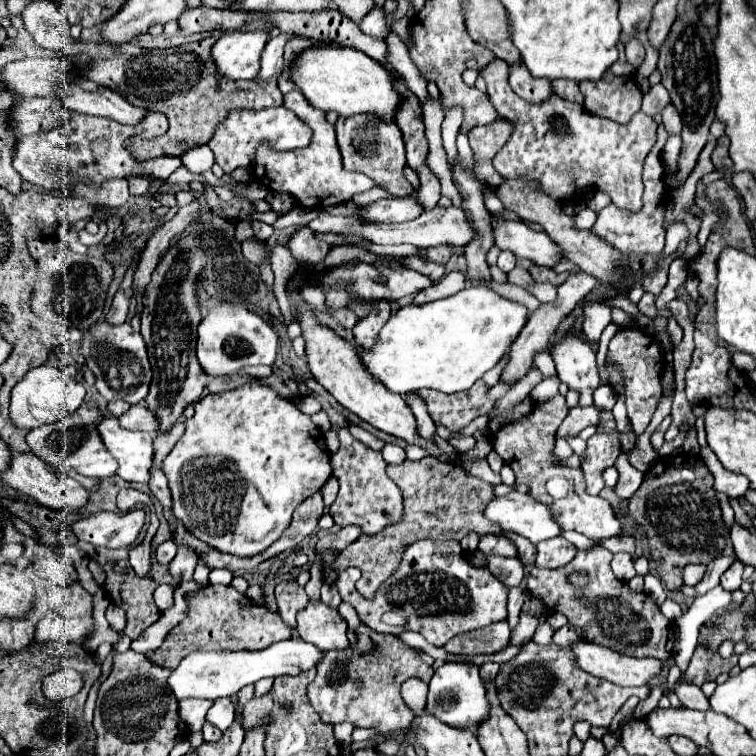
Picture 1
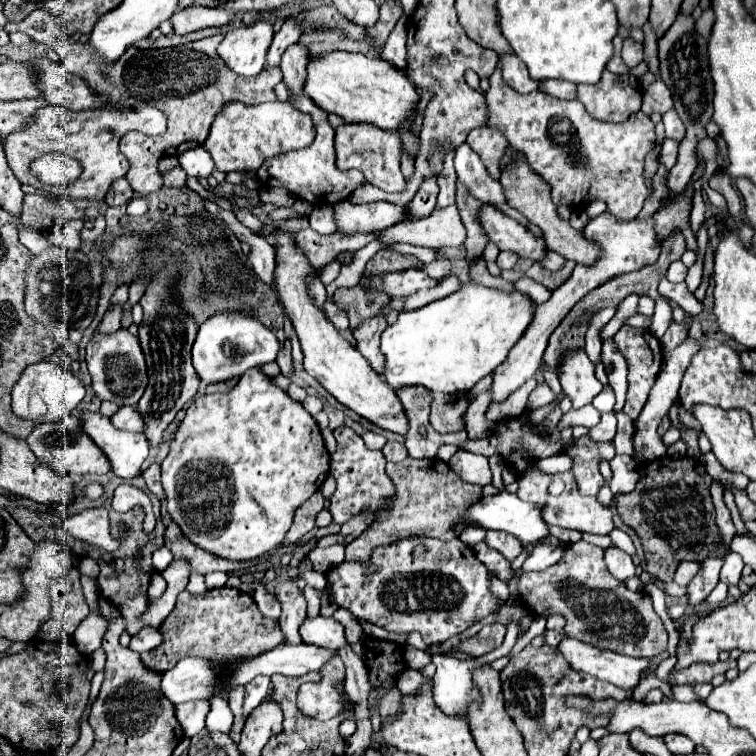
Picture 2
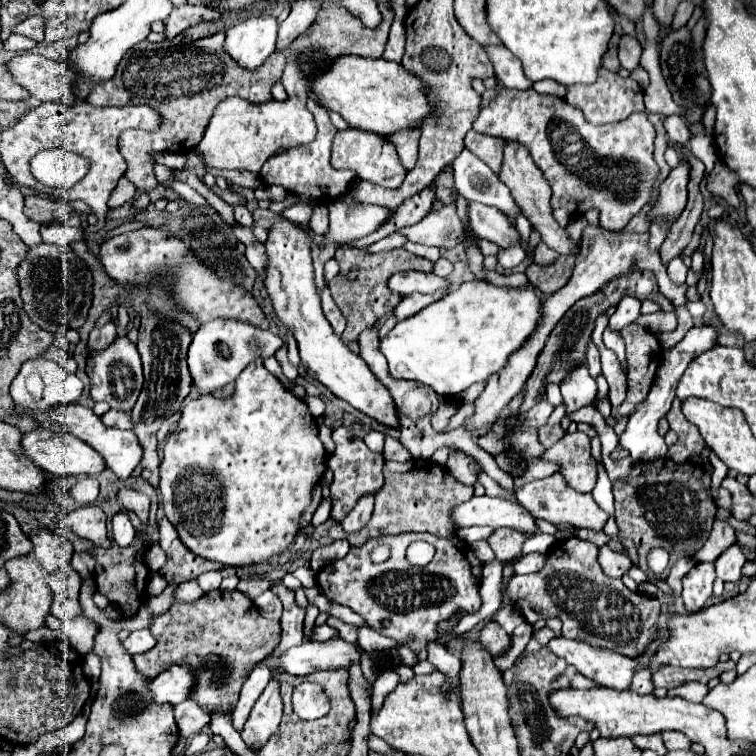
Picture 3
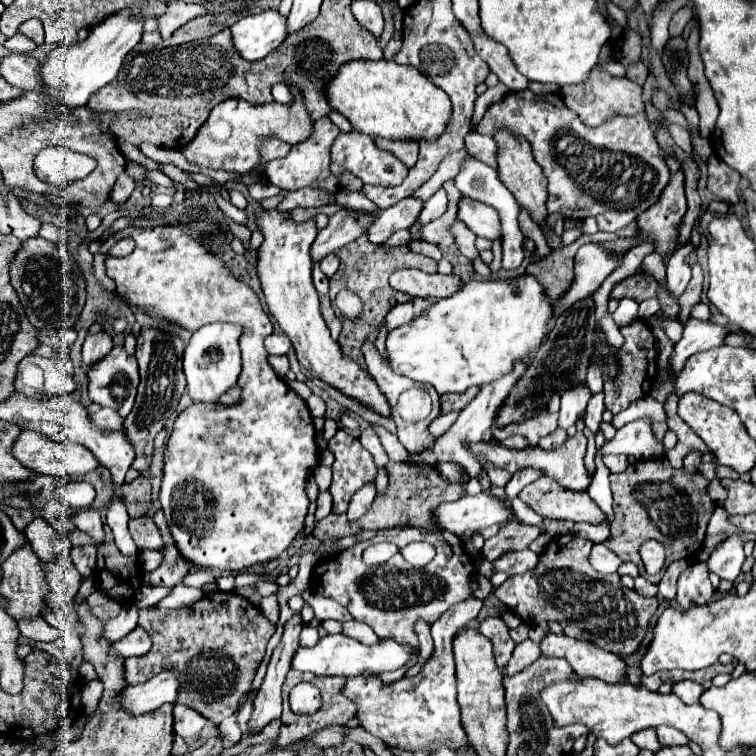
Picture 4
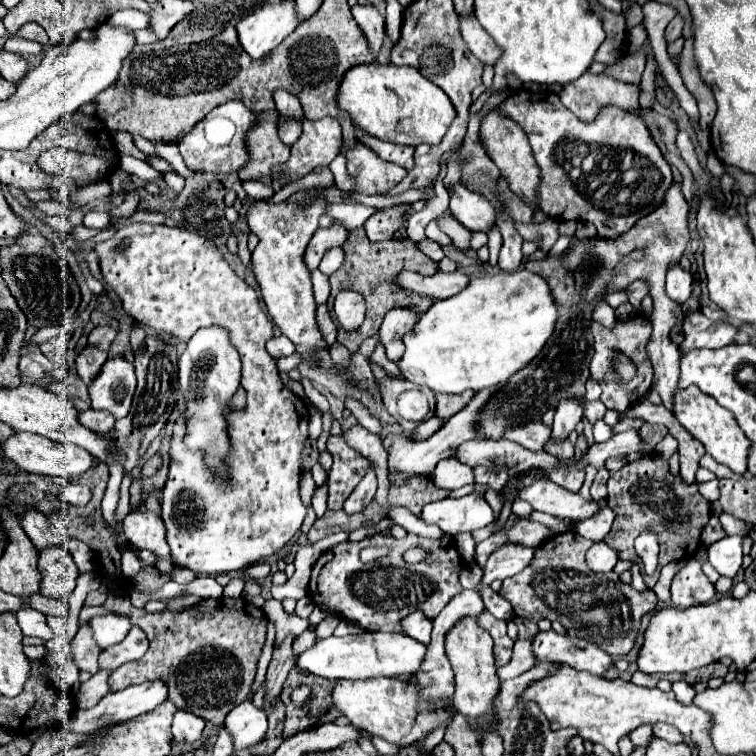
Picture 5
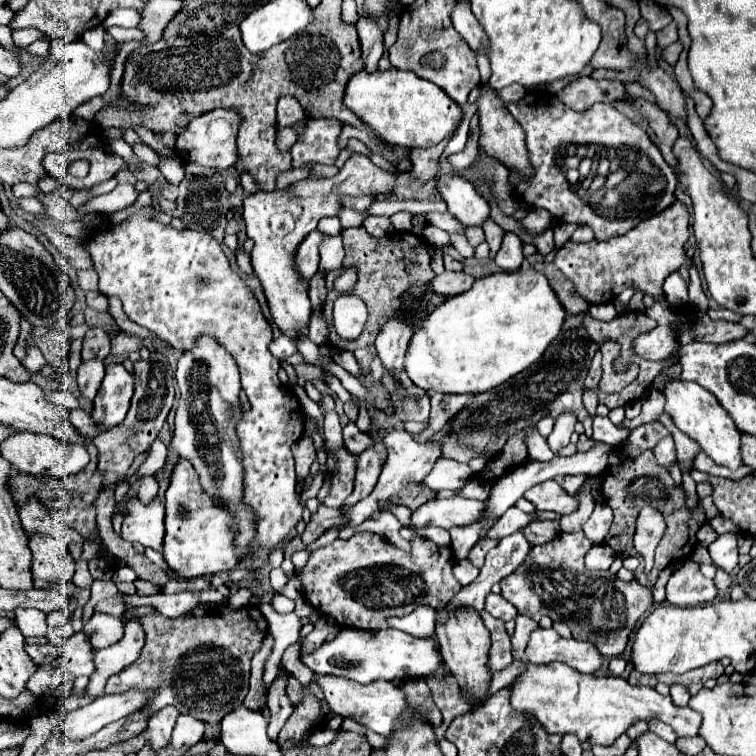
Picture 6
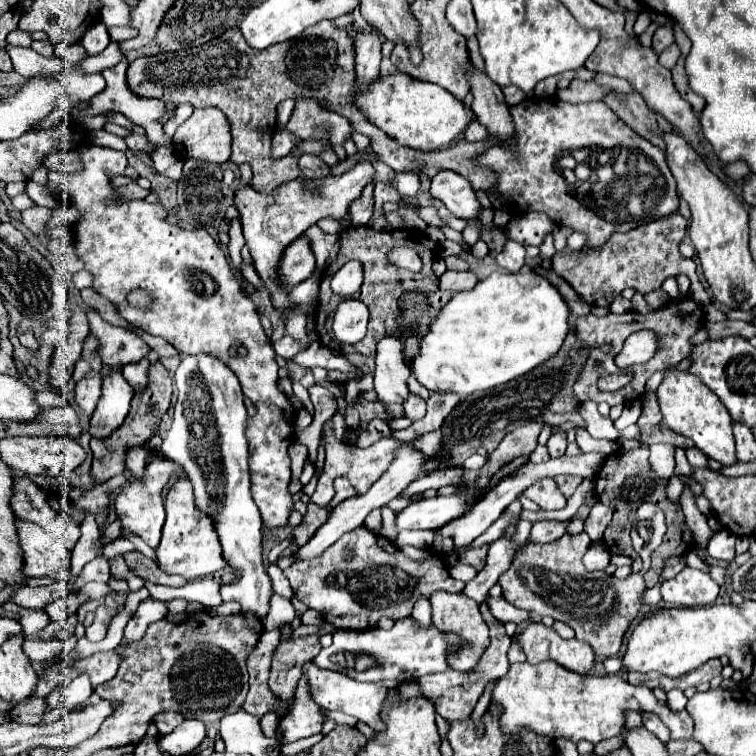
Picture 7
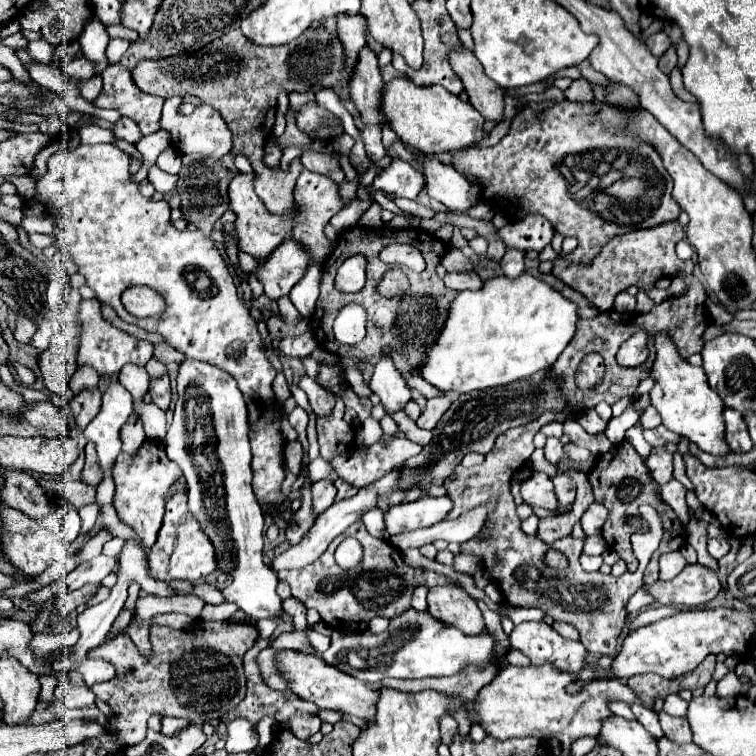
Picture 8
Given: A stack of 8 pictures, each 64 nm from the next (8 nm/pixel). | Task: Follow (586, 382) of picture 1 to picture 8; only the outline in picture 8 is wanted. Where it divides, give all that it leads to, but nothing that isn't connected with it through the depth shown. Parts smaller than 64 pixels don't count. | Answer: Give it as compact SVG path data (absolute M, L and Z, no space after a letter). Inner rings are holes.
M548 438L548 442L546 442L546 446L544 446L544 452L546 452L546 458L552 462L552 464L556 464L560 458L562 458L562 440L560 438Z

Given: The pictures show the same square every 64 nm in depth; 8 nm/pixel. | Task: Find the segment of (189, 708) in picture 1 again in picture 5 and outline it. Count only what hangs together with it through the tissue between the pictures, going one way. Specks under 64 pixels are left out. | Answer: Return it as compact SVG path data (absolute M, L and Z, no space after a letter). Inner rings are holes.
M176 710L174 722L172 722L172 734L176 742L196 742L202 736L204 720L196 718L196 714L188 714L184 710Z

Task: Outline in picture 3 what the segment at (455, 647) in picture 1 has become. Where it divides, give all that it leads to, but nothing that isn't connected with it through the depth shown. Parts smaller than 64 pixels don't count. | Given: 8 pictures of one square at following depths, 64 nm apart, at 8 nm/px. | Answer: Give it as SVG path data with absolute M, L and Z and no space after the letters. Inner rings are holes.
M488 622L482 628L478 642L484 646L484 650L488 650L493 659L504 656L512 646L506 630L496 622Z

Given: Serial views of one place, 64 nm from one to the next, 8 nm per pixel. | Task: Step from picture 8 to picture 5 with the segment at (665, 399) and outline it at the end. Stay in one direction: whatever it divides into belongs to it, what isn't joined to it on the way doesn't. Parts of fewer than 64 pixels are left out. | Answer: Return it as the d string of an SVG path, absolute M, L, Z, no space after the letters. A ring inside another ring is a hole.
M690 386L688 390L678 390L674 396L674 416L696 440L704 444L706 452L712 454L716 462L728 466L738 474L744 474L748 470L748 450L752 442L746 438L740 426L736 426L734 414L730 410L724 410L712 396L696 390L696 386Z

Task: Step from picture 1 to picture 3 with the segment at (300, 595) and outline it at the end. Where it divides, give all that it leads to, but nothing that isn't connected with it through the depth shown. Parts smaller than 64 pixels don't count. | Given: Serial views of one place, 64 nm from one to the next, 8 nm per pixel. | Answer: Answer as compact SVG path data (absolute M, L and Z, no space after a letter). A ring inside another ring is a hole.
M276 584L270 588L284 604L284 614L282 614L282 640L278 644L278 648L274 650L274 654L282 654L284 650L296 646L296 644L302 644L304 640L304 608L300 608L296 604L296 594L294 590L286 588L284 584Z

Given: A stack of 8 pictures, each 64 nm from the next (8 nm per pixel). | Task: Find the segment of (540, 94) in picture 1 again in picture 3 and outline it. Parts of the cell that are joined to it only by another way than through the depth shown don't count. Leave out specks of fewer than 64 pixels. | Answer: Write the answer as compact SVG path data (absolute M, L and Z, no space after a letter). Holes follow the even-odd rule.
M486 46L490 60L494 64L496 70L496 78L508 86L508 88L516 88L516 90L528 90L532 88L532 80L526 78L520 60L506 50L506 46Z

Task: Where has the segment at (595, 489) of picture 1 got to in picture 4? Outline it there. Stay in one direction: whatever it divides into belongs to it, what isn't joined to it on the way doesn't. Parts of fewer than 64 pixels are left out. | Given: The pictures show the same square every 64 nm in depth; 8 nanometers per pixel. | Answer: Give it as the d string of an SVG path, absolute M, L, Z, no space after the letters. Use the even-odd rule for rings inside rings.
M576 432L574 436L568 436L566 442L564 442L562 446L554 448L554 450L542 450L542 448L532 447L528 447L526 450L508 450L508 448L504 448L502 444L494 446L494 444L490 444L490 442L486 442L486 440L482 440L482 442L478 442L478 444L470 444L468 450L470 450L474 456L484 454L494 466L504 468L504 470L508 470L510 474L514 474L516 470L520 470L520 468L524 468L524 466L526 466L526 468L528 468L528 466L540 468L540 470L546 472L546 476L554 478L558 484L566 486L568 490L578 490L578 492L582 492L582 490L588 490L588 486L590 486L590 482L592 482L593 474L586 469L584 463L586 436L584 436L582 432Z

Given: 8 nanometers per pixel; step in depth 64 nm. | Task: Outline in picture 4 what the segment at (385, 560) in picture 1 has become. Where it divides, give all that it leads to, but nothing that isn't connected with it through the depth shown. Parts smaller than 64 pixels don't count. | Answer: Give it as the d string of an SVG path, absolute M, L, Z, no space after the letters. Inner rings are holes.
M388 462L386 464L388 472L388 488L384 494L376 494L376 500L366 516L362 516L358 522L348 524L346 514L328 514L324 520L316 522L314 526L314 536L318 540L326 538L344 538L358 534L362 530L384 530L384 528L402 528L402 526L412 526L412 528L426 528L434 532L442 532L436 522L432 522L432 510L440 506L440 502L452 502L460 496L466 494L464 486L460 482L448 482L440 476L440 472L428 464L410 464L410 462Z

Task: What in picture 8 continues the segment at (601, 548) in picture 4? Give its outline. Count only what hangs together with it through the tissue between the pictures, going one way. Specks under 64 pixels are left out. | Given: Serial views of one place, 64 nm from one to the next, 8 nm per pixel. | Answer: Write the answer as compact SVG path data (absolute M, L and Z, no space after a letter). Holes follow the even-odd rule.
M582 554L580 562L582 562L582 568L586 572L596 572L602 566L602 556L586 556L586 554Z

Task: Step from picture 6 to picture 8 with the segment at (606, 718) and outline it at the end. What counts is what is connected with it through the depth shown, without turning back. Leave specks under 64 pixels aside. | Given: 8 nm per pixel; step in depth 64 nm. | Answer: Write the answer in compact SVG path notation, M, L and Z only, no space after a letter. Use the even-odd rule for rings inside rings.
M552 664L544 666L504 666L500 674L480 690L476 702L468 704L470 720L478 720L486 734L506 740L506 738L520 738L520 736L534 736L552 740L556 738L564 748L582 736L600 736L600 728L604 718L610 718L612 712L608 708L610 702L622 700L626 704L640 702L648 706L638 694L628 688L626 682L618 678L600 678L586 682L576 694L568 694L566 686L574 684L578 678L576 674L568 674L556 670ZM662 710L660 712L660 720L662 720L662 728L664 728L668 740L672 740L676 744L690 742L692 730L690 730L690 724L688 724L686 718L682 718L682 716L670 716L670 714L666 714Z

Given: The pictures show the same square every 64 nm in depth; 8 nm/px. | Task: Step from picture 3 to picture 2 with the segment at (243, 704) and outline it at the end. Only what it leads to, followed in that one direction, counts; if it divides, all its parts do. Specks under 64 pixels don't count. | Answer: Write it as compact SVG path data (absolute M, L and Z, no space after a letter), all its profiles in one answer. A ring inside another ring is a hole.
M258 676L258 678L254 678L252 684L246 686L244 714L248 716L268 694L270 694L270 678L268 678L268 676Z

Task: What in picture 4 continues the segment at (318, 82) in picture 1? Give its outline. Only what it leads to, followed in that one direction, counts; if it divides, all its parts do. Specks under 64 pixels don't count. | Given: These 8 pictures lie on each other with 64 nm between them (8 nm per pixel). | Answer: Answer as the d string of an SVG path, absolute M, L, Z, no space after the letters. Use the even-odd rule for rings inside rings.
M392 60L346 62L328 84L328 104L350 120L356 132L380 138L412 138L436 140L452 114L450 98L438 86L432 86L416 68L402 66Z

